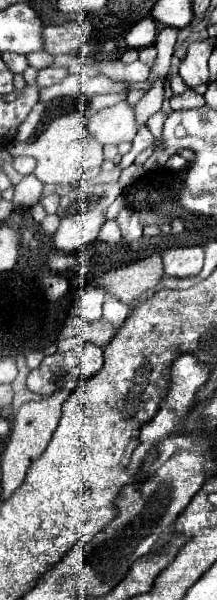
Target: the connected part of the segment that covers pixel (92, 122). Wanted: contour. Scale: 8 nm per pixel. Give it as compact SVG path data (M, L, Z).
M121 101L113 107L101 109L89 117L89 133L99 141L101 145L107 143L123 143L133 141L137 133L137 121L133 107L127 105L127 101Z

